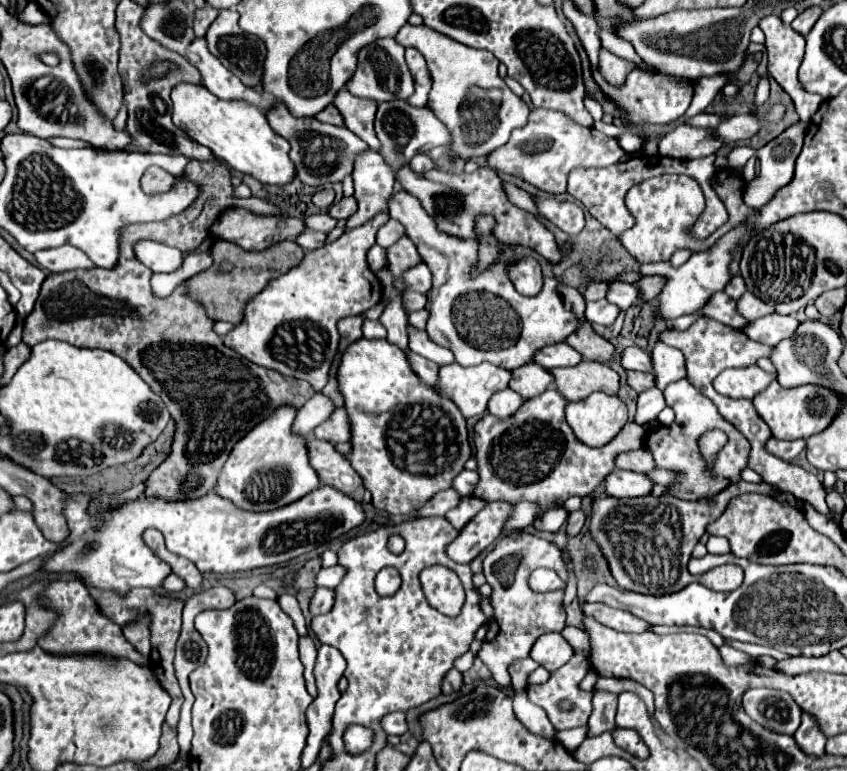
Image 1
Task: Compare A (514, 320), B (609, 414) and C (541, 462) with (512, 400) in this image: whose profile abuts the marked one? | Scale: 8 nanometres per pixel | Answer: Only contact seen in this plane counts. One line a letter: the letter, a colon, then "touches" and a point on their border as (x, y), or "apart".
A: apart
B: apart
C: touches (509, 415)

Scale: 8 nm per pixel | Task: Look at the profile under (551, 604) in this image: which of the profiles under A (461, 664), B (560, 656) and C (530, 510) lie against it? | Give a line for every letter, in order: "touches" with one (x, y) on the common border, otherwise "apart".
A: touches (479, 650)
B: touches (539, 636)
C: touches (520, 529)

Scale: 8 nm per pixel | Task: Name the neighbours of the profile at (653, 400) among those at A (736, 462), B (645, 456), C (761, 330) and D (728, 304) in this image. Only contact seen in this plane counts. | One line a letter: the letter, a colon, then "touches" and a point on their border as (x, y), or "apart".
A: touches (664, 398)
B: apart
C: apart
D: apart

